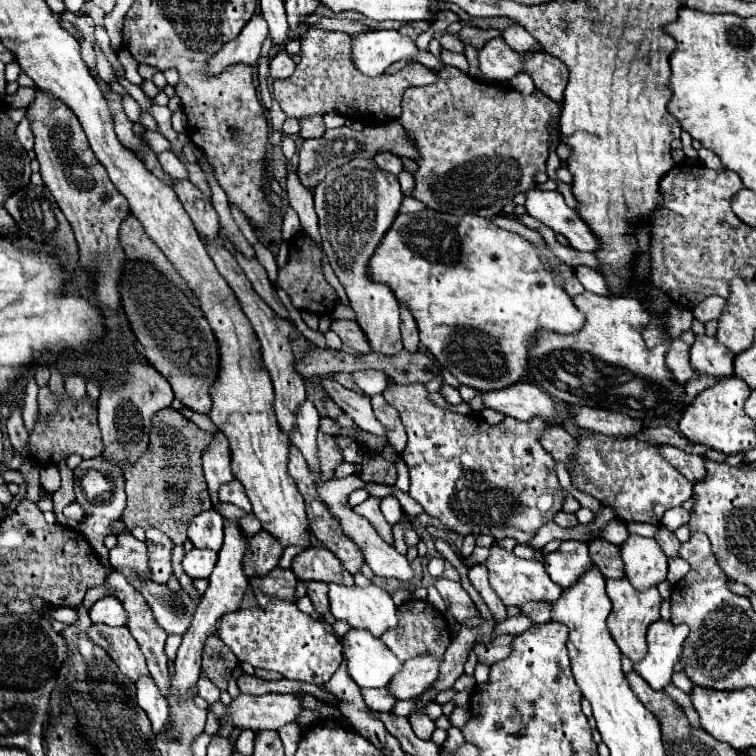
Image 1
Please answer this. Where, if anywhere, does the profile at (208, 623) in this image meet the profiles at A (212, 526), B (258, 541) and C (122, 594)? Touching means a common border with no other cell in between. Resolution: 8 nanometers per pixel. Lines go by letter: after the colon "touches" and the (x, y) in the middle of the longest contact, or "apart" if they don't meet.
A: touches (223, 537)
B: touches (242, 560)
C: touches (171, 686)

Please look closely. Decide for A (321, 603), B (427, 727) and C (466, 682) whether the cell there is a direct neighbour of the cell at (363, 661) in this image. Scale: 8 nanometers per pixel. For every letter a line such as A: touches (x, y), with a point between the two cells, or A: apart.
A: apart
B: apart
C: apart

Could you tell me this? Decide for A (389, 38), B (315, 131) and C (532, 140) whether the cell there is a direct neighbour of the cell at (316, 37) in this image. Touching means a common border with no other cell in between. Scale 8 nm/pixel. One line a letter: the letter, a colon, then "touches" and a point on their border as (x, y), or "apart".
A: touches (357, 67)
B: touches (310, 116)
C: touches (414, 85)

